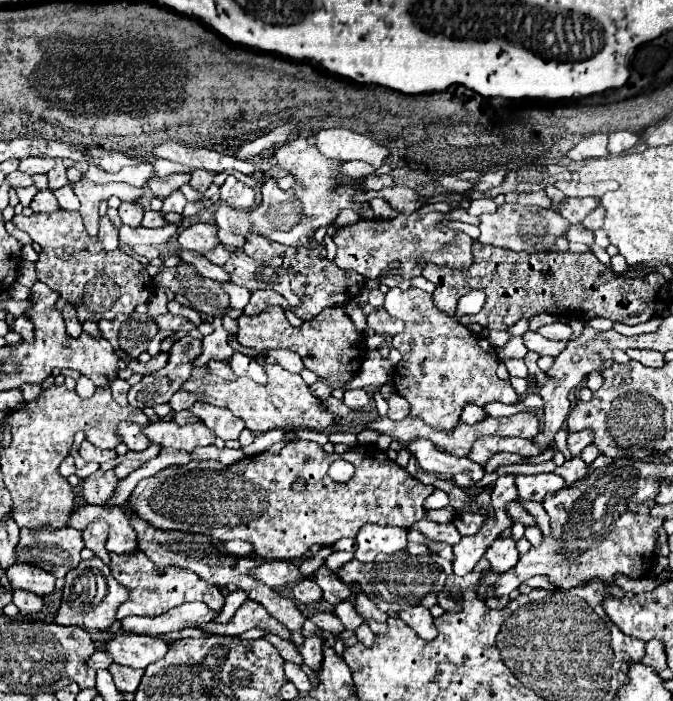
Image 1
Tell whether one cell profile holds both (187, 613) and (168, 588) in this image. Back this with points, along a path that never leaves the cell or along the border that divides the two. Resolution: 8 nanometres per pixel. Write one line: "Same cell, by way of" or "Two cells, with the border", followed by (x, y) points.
Two cells, with the border (121, 621), (123, 618), (132, 615), (144, 617), (160, 616), (173, 608), (181, 606), (181, 604), (196, 601), (205, 603), (211, 610), (218, 613)

